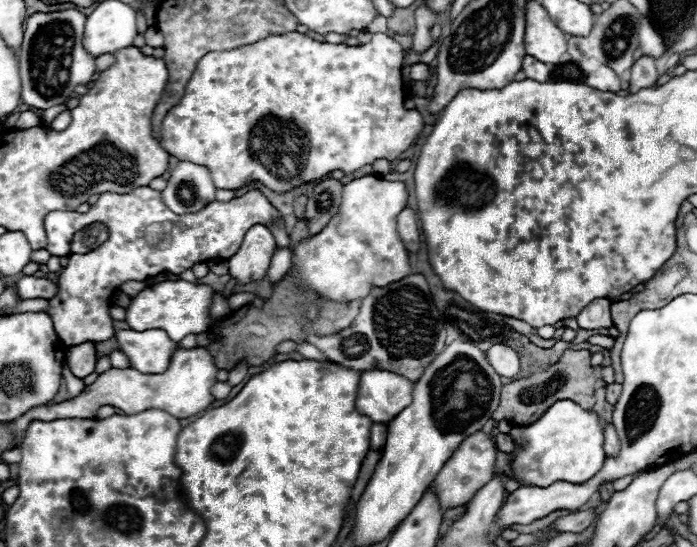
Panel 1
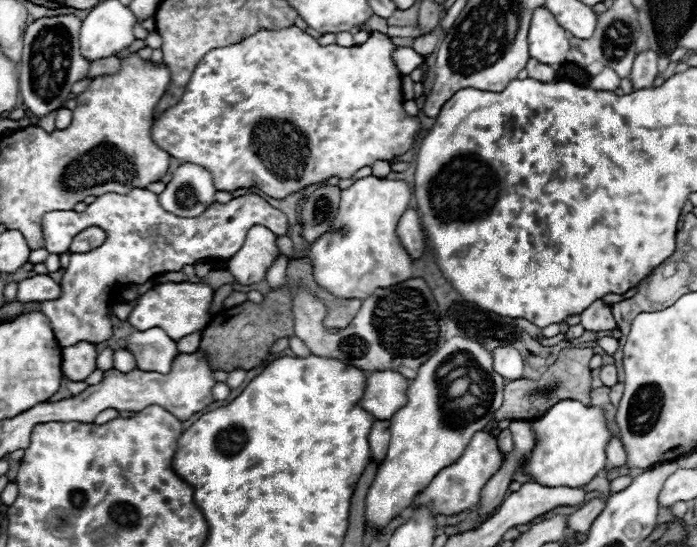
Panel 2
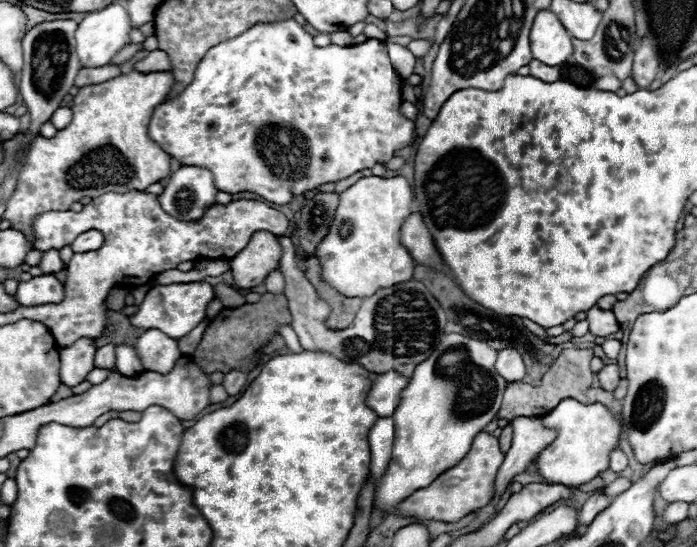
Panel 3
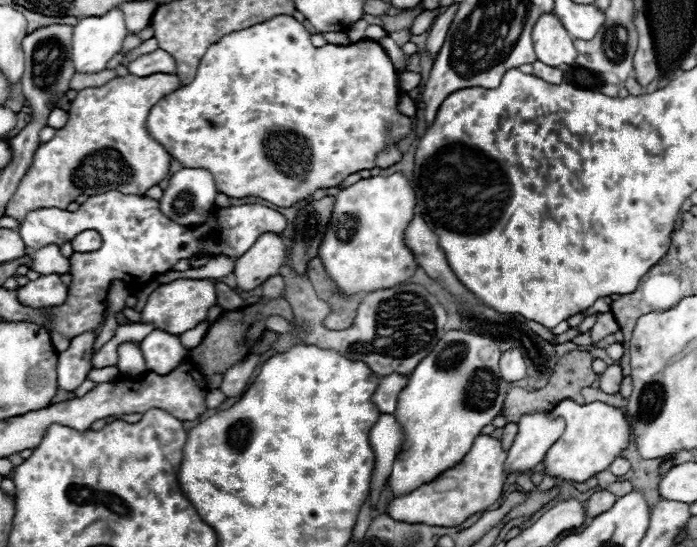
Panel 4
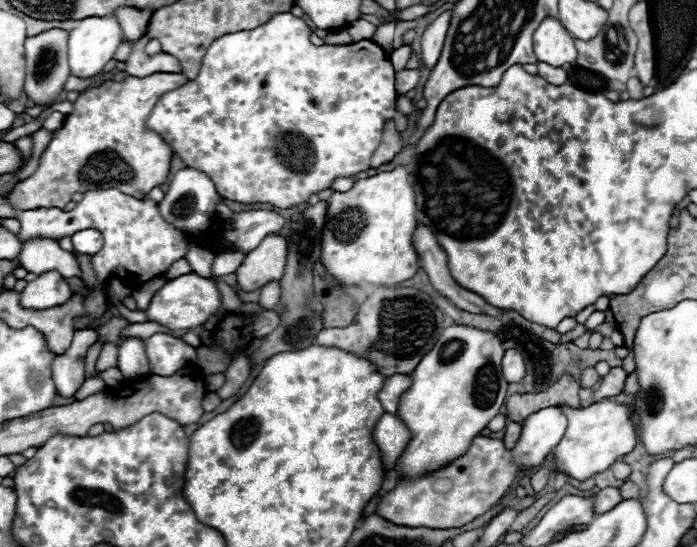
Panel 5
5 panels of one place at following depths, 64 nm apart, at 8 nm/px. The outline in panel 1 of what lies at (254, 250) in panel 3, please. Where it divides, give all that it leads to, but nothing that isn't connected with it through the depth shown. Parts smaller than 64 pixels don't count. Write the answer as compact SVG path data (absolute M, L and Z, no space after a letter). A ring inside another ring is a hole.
M262 224L252 226L246 232L238 252L228 258L230 276L236 278L240 284L262 280L266 276L274 252L276 252L274 234Z

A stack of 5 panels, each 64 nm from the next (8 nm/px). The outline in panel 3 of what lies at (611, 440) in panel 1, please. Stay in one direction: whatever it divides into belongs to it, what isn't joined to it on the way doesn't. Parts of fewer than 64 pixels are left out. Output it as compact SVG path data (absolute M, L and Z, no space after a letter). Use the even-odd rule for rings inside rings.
M616 448L616 450L610 454L610 470L614 470L614 472L622 472L626 466L628 466L628 458L626 458L626 454L624 454L620 448Z

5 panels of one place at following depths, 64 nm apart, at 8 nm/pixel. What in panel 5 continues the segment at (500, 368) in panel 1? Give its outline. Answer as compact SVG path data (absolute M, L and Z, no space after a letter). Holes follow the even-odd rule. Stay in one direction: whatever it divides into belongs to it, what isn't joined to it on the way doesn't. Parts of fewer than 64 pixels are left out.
M506 350L504 358L502 358L502 372L508 382L520 382L526 374L522 354L518 354L516 350Z

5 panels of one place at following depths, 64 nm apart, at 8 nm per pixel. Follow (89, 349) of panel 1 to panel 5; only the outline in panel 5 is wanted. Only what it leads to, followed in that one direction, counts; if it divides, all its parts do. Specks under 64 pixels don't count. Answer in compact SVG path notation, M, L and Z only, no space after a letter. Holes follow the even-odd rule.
M78 330L74 334L72 346L64 352L54 356L52 362L52 378L56 392L62 398L72 398L76 390L84 382L84 358L88 348L98 340L96 330Z

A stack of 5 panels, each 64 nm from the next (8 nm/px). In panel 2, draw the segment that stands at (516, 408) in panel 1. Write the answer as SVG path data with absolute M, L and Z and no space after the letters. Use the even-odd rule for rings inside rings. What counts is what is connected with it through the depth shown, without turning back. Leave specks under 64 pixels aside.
M566 348L560 352L558 360L540 376L540 380L512 380L504 386L504 402L496 410L494 420L536 420L540 418L550 406L558 404L560 400L572 398L580 400L582 404L590 406L590 390L592 390L592 370L588 366L590 358L594 356L592 348Z

